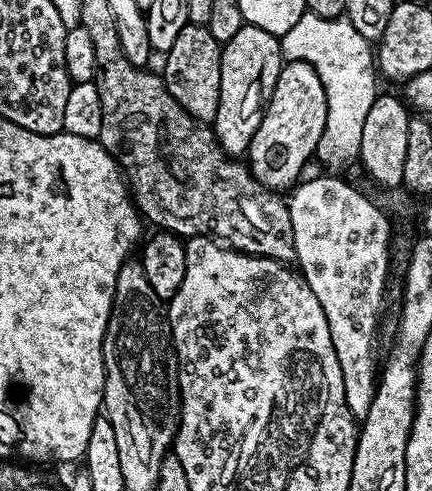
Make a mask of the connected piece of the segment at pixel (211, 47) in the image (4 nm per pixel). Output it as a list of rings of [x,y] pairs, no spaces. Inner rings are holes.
[[[186,24],[183,32],[175,36],[175,44],[164,55],[165,70],[163,77],[167,92],[175,96],[177,103],[200,122],[212,123],[219,108],[219,68],[221,67],[222,43],[211,36],[208,26]]]

